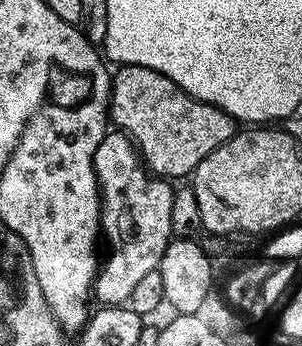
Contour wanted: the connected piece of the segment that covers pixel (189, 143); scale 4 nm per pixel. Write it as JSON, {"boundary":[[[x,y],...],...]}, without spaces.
{"boundary":[[[122,66],[112,76],[110,120],[133,140],[146,168],[160,178],[185,178],[208,153],[237,132],[236,120],[227,112],[186,94],[170,79],[146,67]]]}

